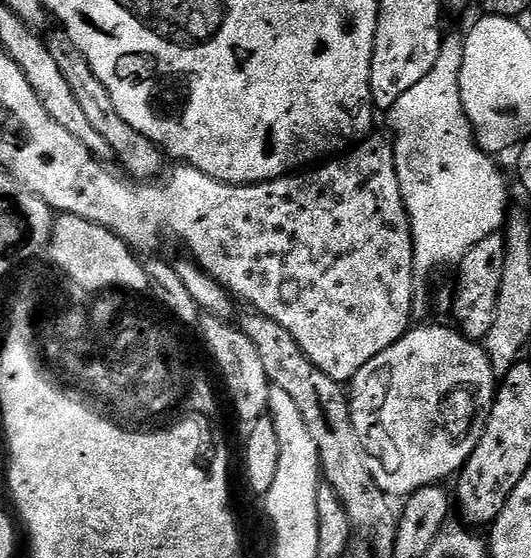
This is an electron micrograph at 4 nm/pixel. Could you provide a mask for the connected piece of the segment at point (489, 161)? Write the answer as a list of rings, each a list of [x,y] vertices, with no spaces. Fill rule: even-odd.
[[[460,33],[458,35],[445,34],[440,44],[438,61],[434,61],[434,69],[430,69],[430,73],[426,73],[426,77],[422,77],[422,81],[418,81],[418,85],[406,89],[406,93],[402,93],[402,97],[398,97],[398,101],[390,109],[393,135],[391,135],[391,138],[394,140],[394,150],[396,153],[396,172],[398,173],[398,181],[402,189],[404,208],[408,210],[408,219],[412,222],[412,245],[416,249],[416,277],[420,281],[430,278],[439,267],[444,267],[447,263],[452,263],[452,265],[459,264],[467,251],[474,245],[478,245],[478,241],[482,241],[482,237],[490,237],[497,234],[503,228],[506,216],[510,211],[510,206],[508,207],[508,183],[504,180],[504,175],[500,172],[499,165],[496,164],[497,160],[476,144],[476,137],[472,133],[472,126],[466,117],[466,109],[462,105],[460,70],[462,69],[463,60],[464,35]]]

